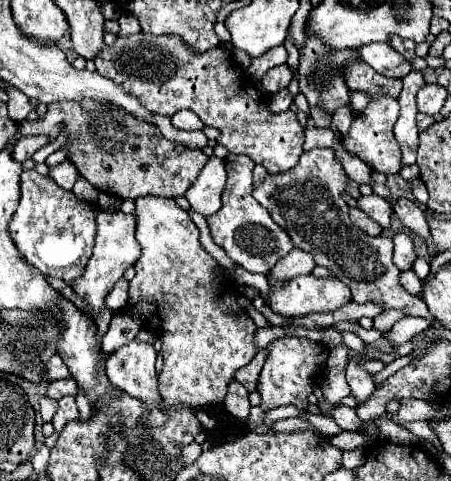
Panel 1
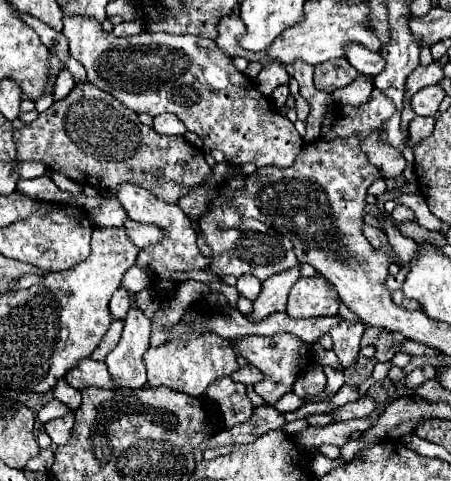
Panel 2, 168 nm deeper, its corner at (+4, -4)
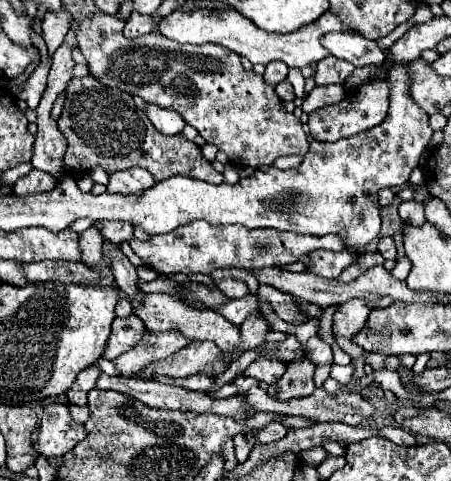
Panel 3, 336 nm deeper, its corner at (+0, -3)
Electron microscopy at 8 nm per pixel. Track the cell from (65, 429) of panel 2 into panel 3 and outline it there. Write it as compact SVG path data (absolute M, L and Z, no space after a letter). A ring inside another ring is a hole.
M53 403L45 407L35 447L45 457L61 457L83 441L85 435L83 425L71 419L67 405Z

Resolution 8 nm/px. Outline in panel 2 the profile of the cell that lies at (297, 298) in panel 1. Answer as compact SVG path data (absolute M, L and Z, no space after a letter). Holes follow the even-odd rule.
M299 278L291 288L287 312L291 318L317 318L317 316L335 316L339 308L337 298L331 294L327 280Z

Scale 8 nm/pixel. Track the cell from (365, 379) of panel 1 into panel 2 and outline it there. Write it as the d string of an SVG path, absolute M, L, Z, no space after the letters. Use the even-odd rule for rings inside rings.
M341 318L341 324L337 324L337 328L329 330L333 338L333 352L337 354L347 374L351 374L355 368L355 360L359 356L359 340L363 332L365 332L365 324L351 322L345 318Z

